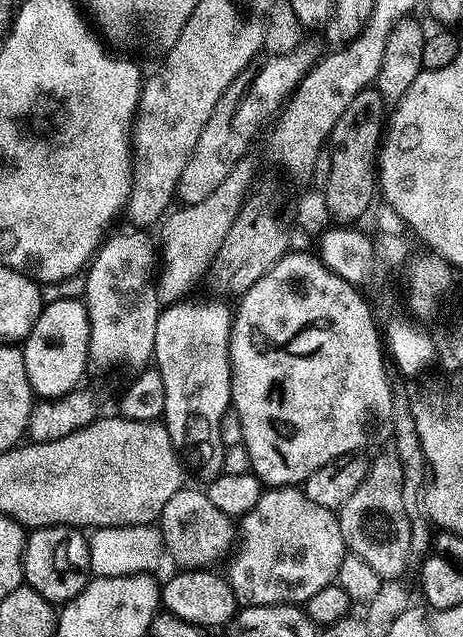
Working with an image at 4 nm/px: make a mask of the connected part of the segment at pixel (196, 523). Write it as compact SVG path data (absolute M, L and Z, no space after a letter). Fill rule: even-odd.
M190 485L180 487L173 497L169 497L165 509L159 514L157 526L163 535L166 554L172 555L183 569L210 568L215 565L211 563L225 558L227 554L230 556L237 543L236 520L217 509L217 505L209 501L206 490L194 491Z

